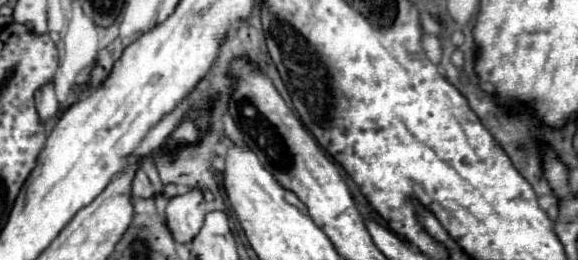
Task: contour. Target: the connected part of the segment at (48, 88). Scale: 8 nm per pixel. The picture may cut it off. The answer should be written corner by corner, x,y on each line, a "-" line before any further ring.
46,84
36,92
36,112
42,124
46,124
46,120
54,118
58,112
58,100
54,94
54,86

